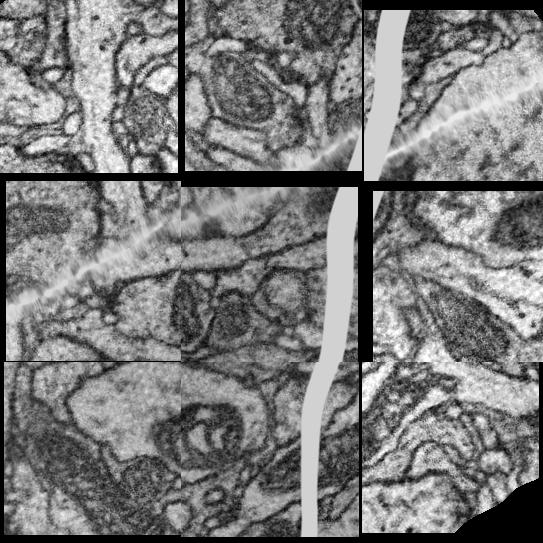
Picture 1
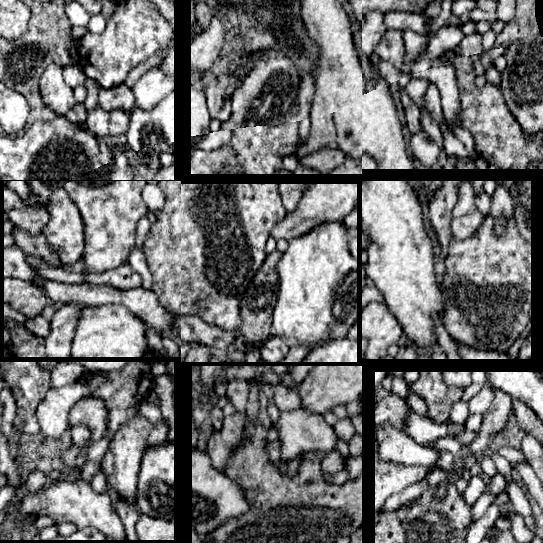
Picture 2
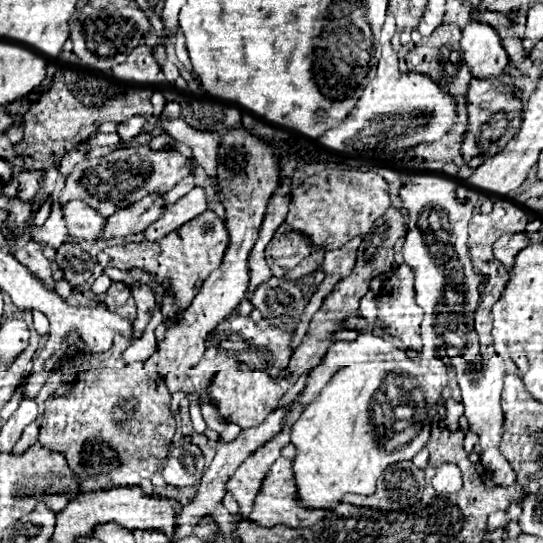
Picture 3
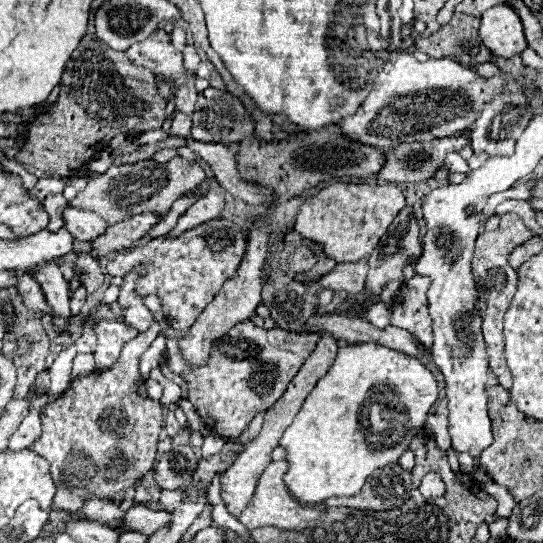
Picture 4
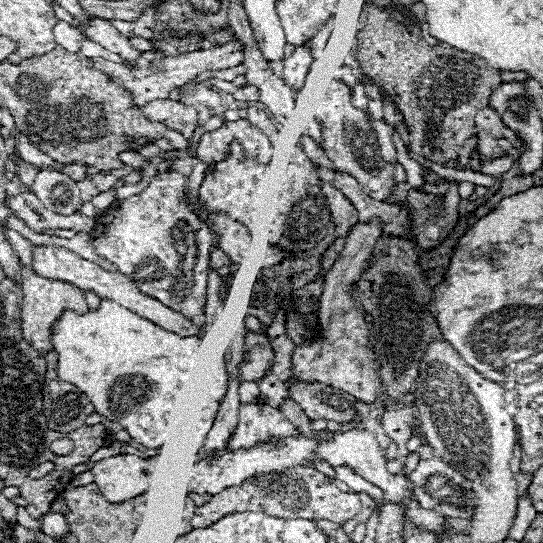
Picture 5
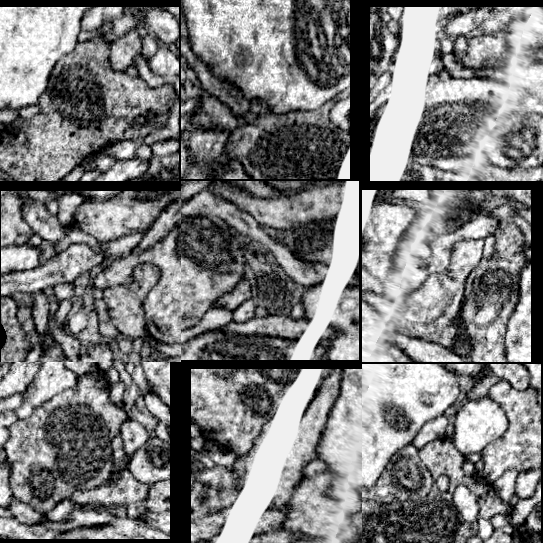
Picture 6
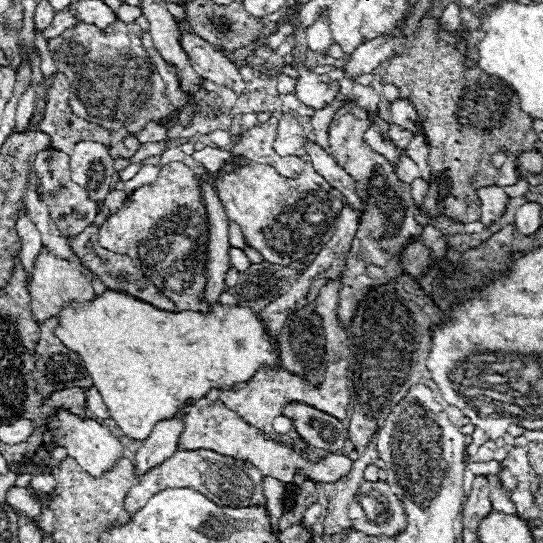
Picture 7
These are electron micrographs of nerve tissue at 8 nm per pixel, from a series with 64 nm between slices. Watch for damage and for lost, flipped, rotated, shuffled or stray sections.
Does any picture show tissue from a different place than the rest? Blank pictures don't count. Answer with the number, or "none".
2

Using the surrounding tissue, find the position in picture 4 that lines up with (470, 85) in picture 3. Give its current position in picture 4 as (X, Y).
(487, 72)

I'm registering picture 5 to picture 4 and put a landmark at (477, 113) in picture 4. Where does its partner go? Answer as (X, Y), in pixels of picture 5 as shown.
(462, 467)

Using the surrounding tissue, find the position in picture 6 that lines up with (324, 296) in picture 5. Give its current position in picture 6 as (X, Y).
(281, 228)

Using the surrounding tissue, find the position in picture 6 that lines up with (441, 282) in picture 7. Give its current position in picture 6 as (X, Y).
(235, 102)

